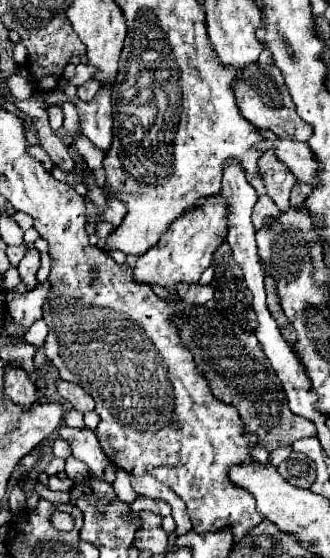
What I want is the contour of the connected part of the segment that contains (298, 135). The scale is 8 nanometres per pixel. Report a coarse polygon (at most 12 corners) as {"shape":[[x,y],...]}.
{"shape":[[275,64],[231,84],[239,114],[279,138],[309,142]]}

